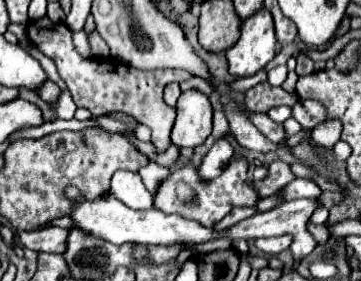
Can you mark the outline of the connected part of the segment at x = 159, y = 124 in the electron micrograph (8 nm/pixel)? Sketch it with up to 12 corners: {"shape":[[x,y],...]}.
{"shape":[[63,22],[27,28],[57,64],[79,108],[123,112],[171,144],[175,108],[163,102],[185,70],[143,72],[113,58],[85,60]]}

